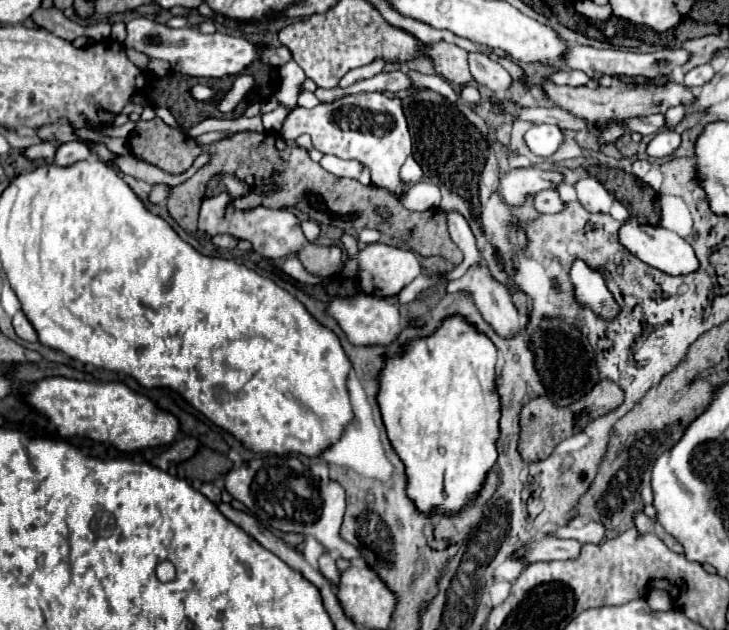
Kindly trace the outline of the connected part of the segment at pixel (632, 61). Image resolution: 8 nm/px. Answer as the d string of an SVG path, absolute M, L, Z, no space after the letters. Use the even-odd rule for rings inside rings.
M573 45L569 47L569 53L565 57L565 67L585 71L591 79L601 79L605 75L641 75L647 79L653 79L657 75L671 75L675 65L683 65L689 59L689 53L685 49L661 49L655 53L633 53L633 51L619 51L619 49L595 49L595 47L583 47Z

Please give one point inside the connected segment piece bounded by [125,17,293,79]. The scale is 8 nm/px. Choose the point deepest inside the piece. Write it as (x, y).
(189, 52)

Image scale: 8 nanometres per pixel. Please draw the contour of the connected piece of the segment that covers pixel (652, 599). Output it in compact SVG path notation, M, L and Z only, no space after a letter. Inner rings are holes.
M653 591L653 593L649 593L649 595L647 595L647 603L649 603L649 607L655 609L655 611L669 611L669 609L673 609L673 601L671 601L669 595L663 593L663 591Z

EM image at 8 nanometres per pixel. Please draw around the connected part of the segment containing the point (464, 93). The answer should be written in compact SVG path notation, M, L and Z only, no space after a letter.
M465 85L465 87L461 89L461 93L459 93L459 99L461 99L463 103L471 105L471 103L481 101L481 95L479 95L479 91L477 91L473 85Z

